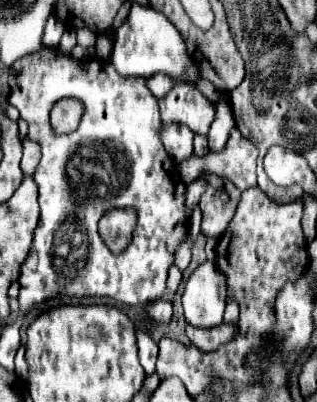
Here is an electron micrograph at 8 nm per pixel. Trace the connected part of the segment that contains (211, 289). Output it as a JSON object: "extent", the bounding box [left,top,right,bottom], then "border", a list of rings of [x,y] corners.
{"extent":[183,261,225,329],"border":[[[205,261],[193,271],[183,293],[185,319],[193,327],[211,329],[223,321],[225,279],[219,275],[215,261]]]}

